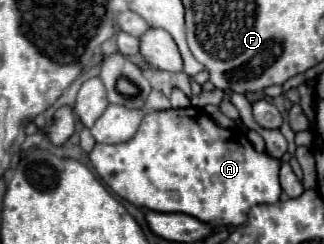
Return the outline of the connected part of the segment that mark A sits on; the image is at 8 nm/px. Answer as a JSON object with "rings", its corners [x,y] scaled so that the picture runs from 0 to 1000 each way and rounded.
{"rings":[[[515,447],[448,471],[423,553],[367,594],[299,586],[275,627],[287,693],[336,779],[423,848],[485,873],[577,873],[657,922],[756,922],[769,848],[793,832],[855,832],[867,807],[861,676],[830,627],[799,627],[738,529],[682,529],[627,447]]]}

